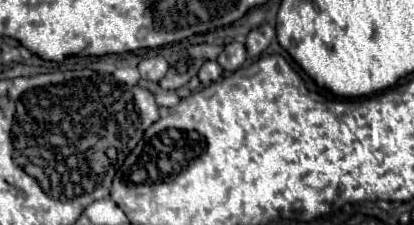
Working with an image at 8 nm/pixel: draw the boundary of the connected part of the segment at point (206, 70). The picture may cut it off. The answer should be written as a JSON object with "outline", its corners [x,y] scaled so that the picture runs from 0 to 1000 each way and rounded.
{"outline":[[[505,267],[502,280],[493,280],[478,320],[478,342],[490,382],[502,382],[512,364],[524,360],[536,333],[536,302],[529,293],[522,267]]]}

